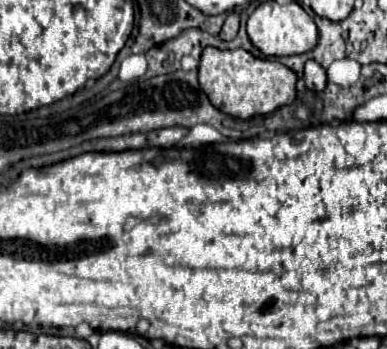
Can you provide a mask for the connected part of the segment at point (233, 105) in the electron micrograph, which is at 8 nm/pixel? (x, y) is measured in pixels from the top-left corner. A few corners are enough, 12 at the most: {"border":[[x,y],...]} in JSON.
{"border":[[206,47],[200,87],[234,119],[296,97],[296,73],[246,49]]}

